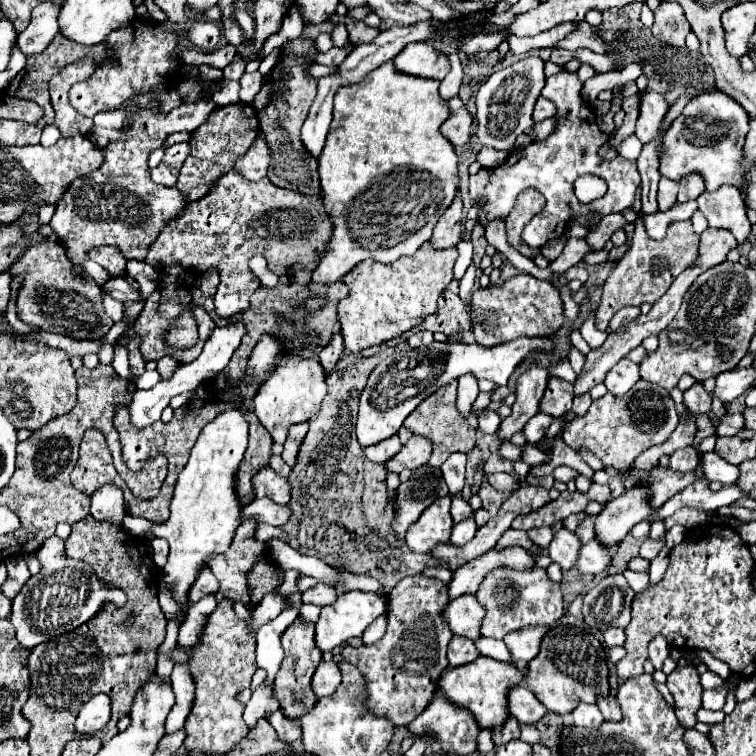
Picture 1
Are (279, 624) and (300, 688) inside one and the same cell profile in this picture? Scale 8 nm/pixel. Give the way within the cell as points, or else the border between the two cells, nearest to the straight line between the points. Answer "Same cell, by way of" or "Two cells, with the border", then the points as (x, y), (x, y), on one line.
Two cells, with the border (273, 689), (275, 677), (279, 672), (281, 661), (284, 659), (281, 637), (289, 628), (289, 625), (299, 616)

